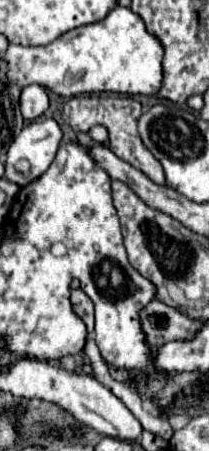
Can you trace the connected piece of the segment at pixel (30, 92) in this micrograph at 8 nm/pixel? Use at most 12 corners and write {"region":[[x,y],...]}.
{"region":[[41,85],[21,91],[25,121],[41,117],[49,107],[49,95]]}

